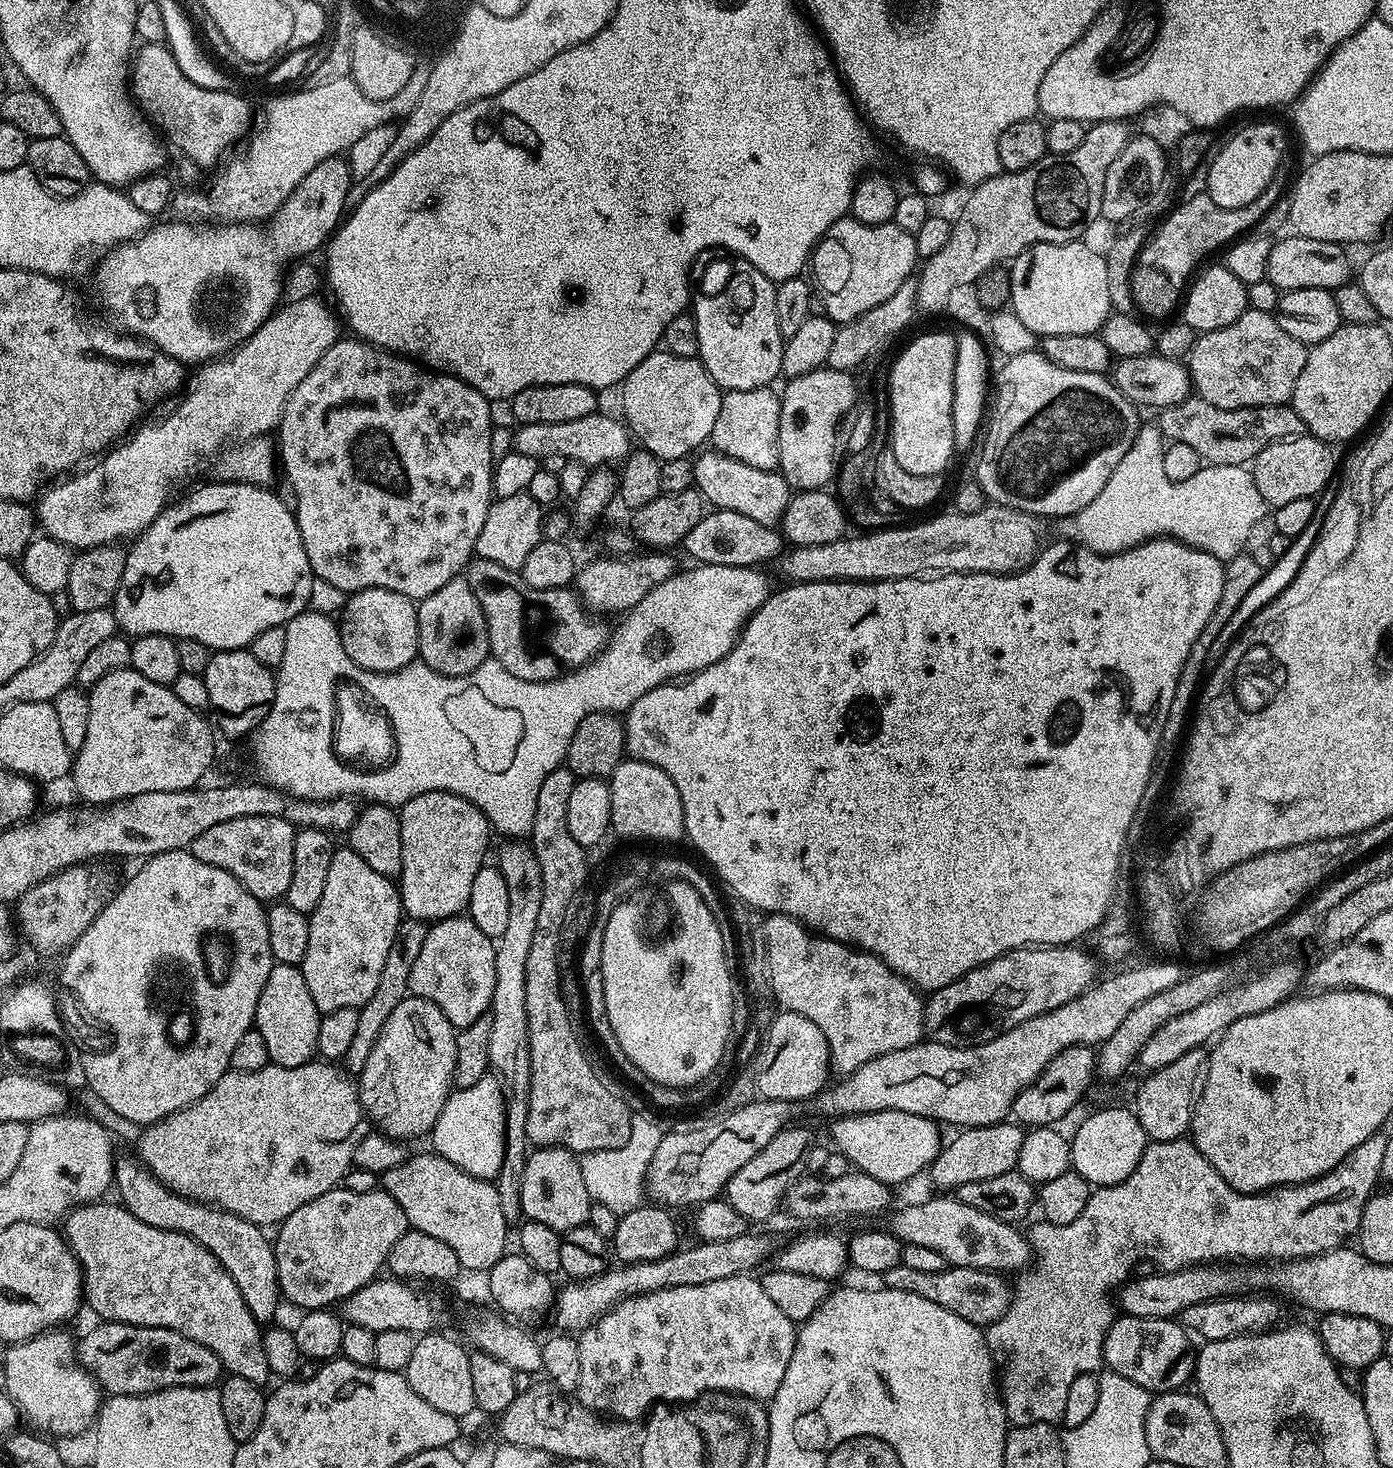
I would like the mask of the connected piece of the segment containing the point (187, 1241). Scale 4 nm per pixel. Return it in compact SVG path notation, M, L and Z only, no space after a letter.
M106 1202L76 1206L62 1220L62 1235L68 1243L68 1249L75 1254L84 1276L87 1307L89 1304L104 1322L165 1328L186 1334L186 1338L194 1338L194 1342L202 1342L202 1346L214 1350L220 1359L221 1369L227 1375L246 1378L246 1382L261 1386L267 1385L272 1371L266 1362L261 1325L250 1314L242 1298L242 1290L238 1290L234 1278L226 1274L218 1258L214 1258L210 1250L186 1234L146 1226L146 1222L134 1218L134 1214L130 1214L119 1203L104 1203Z

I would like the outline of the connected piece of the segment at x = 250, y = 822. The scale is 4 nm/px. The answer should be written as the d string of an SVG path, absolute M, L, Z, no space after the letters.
M281 816L230 818L230 822L218 822L218 826L210 826L210 830L198 834L190 851L194 858L202 858L202 862L234 874L254 898L276 902L288 895L290 874L294 874L296 833L294 825Z

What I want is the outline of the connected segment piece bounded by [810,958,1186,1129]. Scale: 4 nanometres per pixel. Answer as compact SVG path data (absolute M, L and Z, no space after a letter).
M1158 958L1153 964L1140 964L1137 968L1128 968L1125 972L1116 972L1106 980L1088 988L1078 998L1066 1002L1066 1006L1058 1006L1058 1010L1050 1010L1041 1016L1030 1018L985 1044L973 1042L969 1048L960 1048L956 1044L937 1044L921 1042L906 1050L896 1050L866 1062L857 1072L852 1073L843 1082L833 1083L827 1090L813 1096L810 1107L820 1116L839 1118L842 1116L861 1116L867 1112L882 1110L902 1110L906 1114L918 1114L928 1120L935 1120L941 1125L960 1124L961 1129L977 1128L999 1124L1009 1119L1014 1098L1026 1086L1030 1086L1046 1070L1049 1062L1059 1052L1073 1048L1079 1044L1099 1046L1104 1043L1118 1026L1126 1019L1136 1006L1142 1006L1154 994L1162 994L1162 990L1170 990L1170 986L1178 986L1178 982L1186 975L1172 958Z

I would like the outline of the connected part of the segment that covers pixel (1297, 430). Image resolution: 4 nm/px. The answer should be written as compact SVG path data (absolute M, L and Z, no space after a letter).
M1195 394L1159 413L1158 427L1165 441L1186 442L1186 446L1198 450L1201 461L1209 465L1247 465L1257 454L1279 440L1293 440L1305 435L1302 418L1288 404L1275 404L1261 408L1239 408L1222 410L1210 406L1202 397Z

